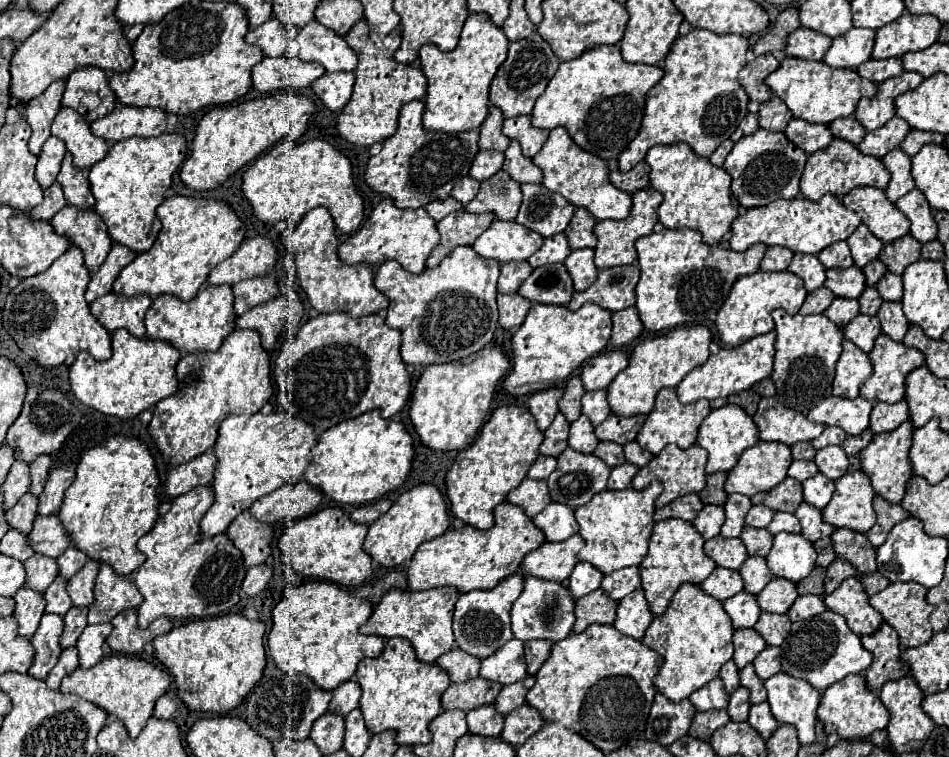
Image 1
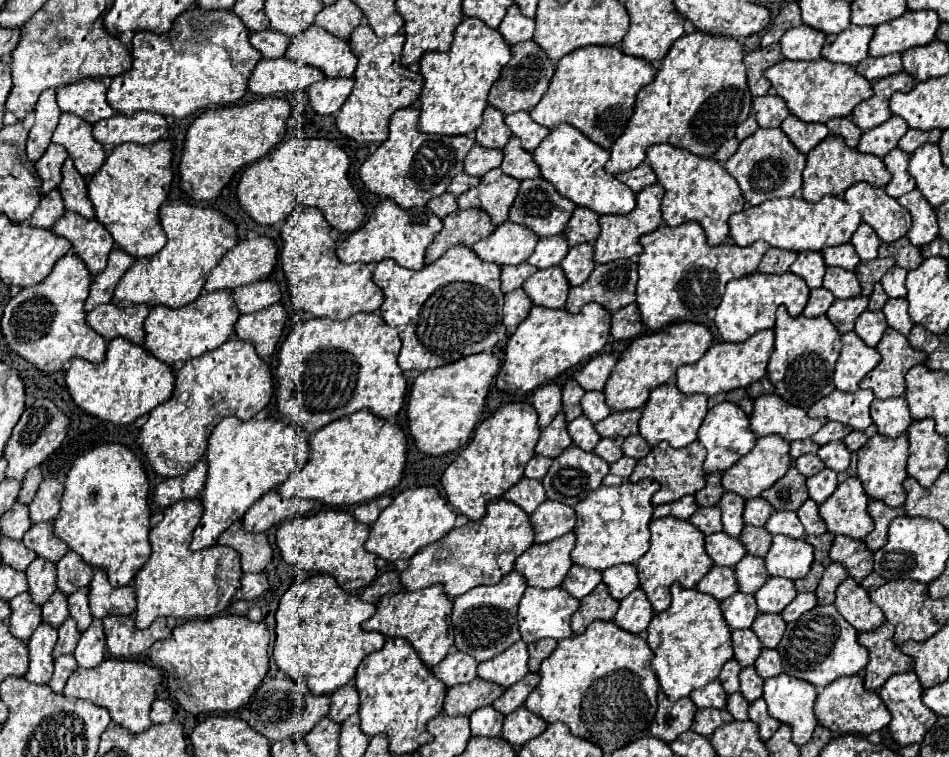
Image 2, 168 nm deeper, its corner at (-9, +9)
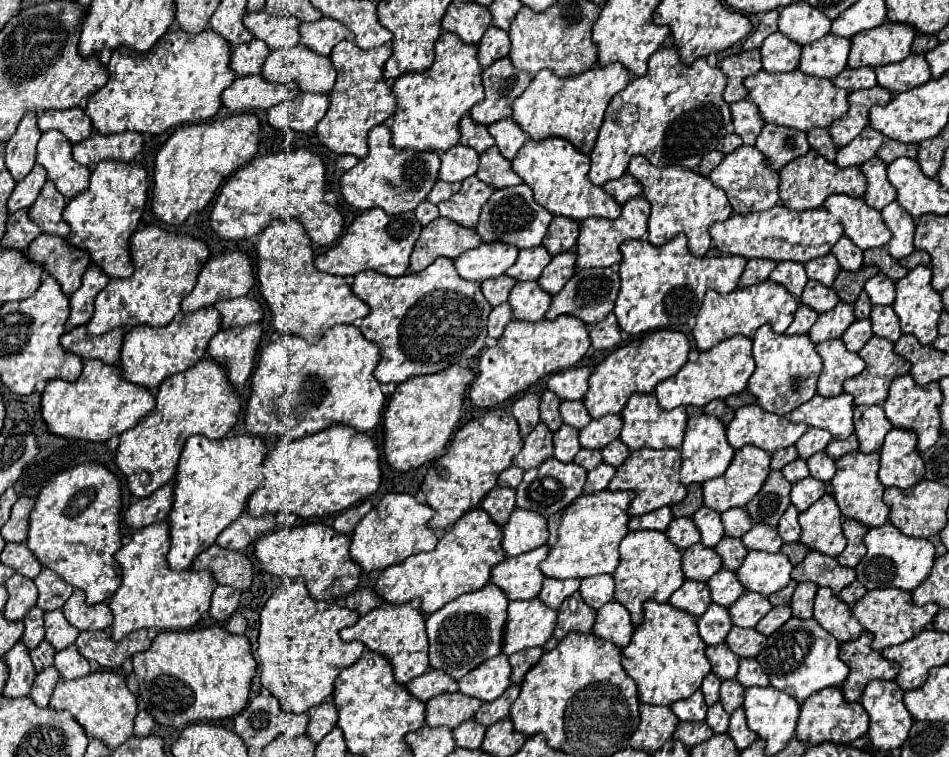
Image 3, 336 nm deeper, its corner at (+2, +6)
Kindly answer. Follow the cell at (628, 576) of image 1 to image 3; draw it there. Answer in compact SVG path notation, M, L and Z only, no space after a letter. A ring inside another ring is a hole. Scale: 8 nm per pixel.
M599 574L593 578L583 578L579 592L587 606L599 610L603 604L613 600L613 576Z

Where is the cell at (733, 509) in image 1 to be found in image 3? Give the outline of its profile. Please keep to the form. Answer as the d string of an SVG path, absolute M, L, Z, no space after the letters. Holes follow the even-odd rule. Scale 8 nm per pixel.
M699 508L693 514L693 522L701 534L701 544L707 548L713 548L717 544L717 540L723 538L723 528L721 528L721 514L713 512L711 508Z

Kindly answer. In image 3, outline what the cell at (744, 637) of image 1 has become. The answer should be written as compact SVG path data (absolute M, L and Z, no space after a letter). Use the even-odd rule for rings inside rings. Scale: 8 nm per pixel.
M719 644L717 648L707 648L705 654L711 662L711 672L715 676L719 676L721 680L735 678L739 656L733 656L733 652L729 652L729 648L725 648L725 644Z

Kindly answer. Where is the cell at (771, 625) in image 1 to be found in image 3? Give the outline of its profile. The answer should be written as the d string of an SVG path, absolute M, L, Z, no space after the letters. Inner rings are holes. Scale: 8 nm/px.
M731 628L727 634L727 648L739 658L755 658L761 652L761 644L765 644L765 636L761 636L753 628Z

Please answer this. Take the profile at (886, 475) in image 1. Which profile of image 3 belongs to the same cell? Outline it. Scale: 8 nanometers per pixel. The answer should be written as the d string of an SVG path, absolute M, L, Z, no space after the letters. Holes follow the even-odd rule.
M853 452L841 456L837 462L837 474L831 480L831 494L837 500L837 506L843 514L843 518L851 518L861 522L867 528L877 528L887 522L889 516L889 506L881 500L885 488L877 480L877 468L879 468L879 454L863 454L863 452Z

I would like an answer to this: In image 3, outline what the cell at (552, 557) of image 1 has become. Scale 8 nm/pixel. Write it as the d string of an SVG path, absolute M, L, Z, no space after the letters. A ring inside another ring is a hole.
M539 546L531 552L505 558L491 570L491 582L497 584L509 600L529 600L537 598L543 582L539 562L547 556L545 546Z

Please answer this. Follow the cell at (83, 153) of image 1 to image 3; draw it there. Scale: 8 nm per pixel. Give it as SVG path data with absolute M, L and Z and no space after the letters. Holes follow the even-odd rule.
M45 132L41 136L37 144L37 164L45 168L47 180L55 184L65 200L71 200L89 188L91 172L73 160L71 144L61 132Z

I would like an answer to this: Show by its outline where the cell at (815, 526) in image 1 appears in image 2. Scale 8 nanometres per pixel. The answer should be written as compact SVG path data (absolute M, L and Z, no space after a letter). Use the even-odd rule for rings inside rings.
M806 499L796 513L798 513L800 521L804 523L806 535L822 535L822 533L826 533L826 523L822 521L822 517L818 513L818 505L814 501Z

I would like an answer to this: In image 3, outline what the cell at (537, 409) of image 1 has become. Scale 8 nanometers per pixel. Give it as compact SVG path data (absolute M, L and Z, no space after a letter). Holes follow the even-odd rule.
M523 394L511 406L511 414L519 424L519 434L525 438L537 424L539 424L539 396L537 394Z

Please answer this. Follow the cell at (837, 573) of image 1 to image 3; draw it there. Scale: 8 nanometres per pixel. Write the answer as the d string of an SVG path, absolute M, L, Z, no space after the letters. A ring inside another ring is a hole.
M799 584L795 588L793 600L791 600L793 618L811 618L815 592L817 592L817 586L815 584Z

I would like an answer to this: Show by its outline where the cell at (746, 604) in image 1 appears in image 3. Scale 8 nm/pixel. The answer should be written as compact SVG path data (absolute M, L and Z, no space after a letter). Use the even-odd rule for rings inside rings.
M711 604L703 616L697 620L699 636L707 646L721 644L725 642L729 630L731 630L731 620L727 608L717 608L717 604Z

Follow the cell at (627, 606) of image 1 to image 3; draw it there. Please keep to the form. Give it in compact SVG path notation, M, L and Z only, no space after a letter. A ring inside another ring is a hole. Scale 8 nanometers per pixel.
M615 600L607 602L601 610L597 610L593 634L613 642L619 648L625 648L633 634L633 624L627 608L621 608L621 604L617 604Z

